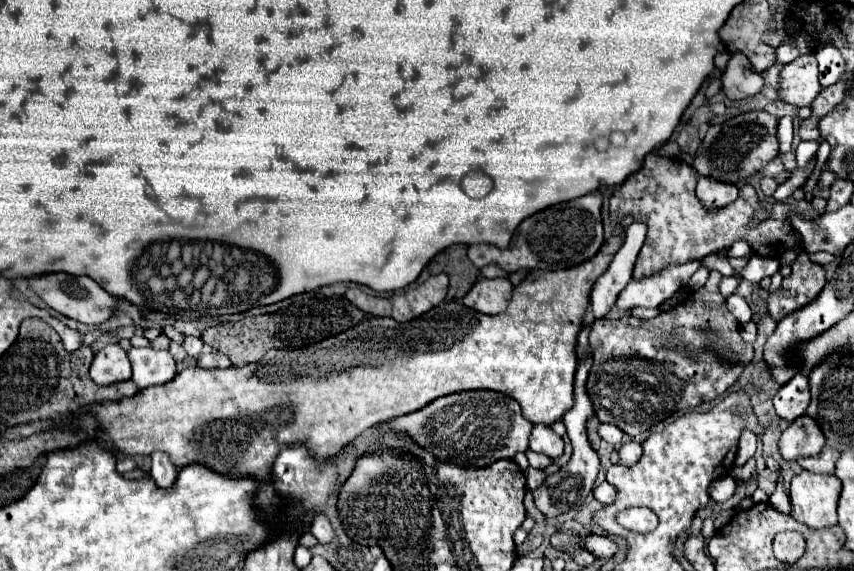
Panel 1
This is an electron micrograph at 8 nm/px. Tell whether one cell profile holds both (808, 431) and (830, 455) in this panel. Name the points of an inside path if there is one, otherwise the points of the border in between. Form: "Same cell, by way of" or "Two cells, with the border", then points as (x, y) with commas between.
Two cells, with the border (797, 462), (800, 458), (816, 456), (816, 454), (819, 454), (823, 450), (823, 447), (827, 444)

